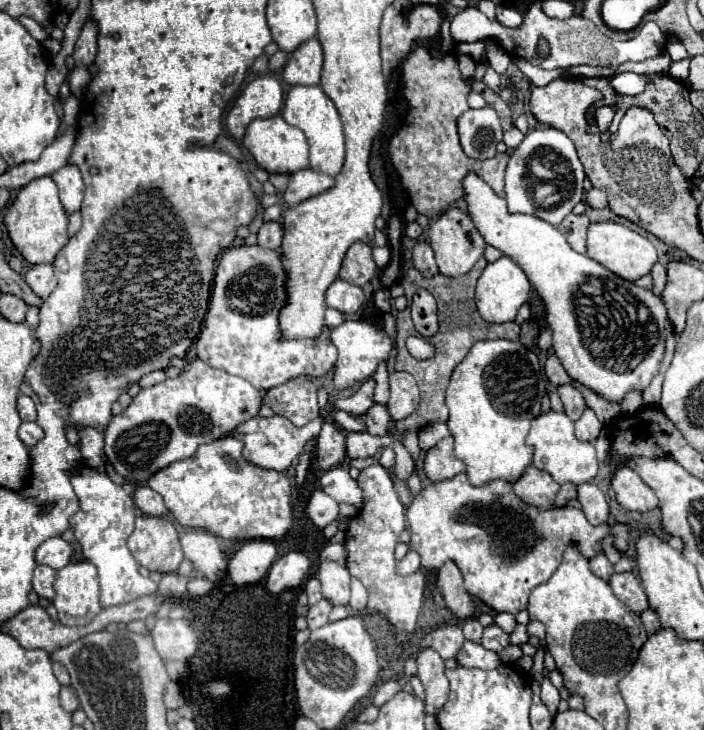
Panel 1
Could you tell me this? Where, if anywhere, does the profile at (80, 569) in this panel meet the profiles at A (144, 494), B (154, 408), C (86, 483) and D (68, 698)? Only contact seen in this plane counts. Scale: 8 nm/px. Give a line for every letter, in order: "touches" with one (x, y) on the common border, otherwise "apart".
A: apart
B: apart
C: touches (98, 579)
D: apart

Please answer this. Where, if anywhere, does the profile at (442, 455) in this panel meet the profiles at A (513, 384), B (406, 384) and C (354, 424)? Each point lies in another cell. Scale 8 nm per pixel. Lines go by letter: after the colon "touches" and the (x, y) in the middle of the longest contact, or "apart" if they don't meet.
A: touches (455, 456)
B: apart
C: apart

